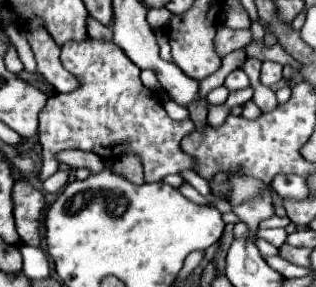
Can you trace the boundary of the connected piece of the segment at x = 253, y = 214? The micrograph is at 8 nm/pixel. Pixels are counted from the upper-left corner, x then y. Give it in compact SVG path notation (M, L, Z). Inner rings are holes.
M266 187L264 197L248 201L248 203L242 203L242 205L234 207L232 211L240 217L240 221L244 221L248 225L248 231L254 237L256 231L258 231L258 223L262 219L268 219L268 217L274 215L274 207L272 207L272 199L270 199L270 189Z

